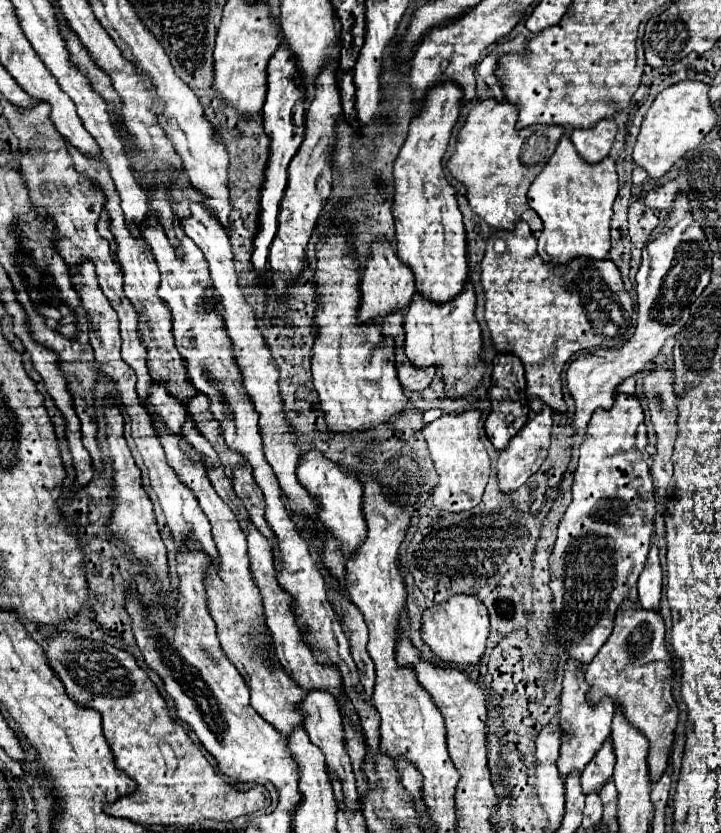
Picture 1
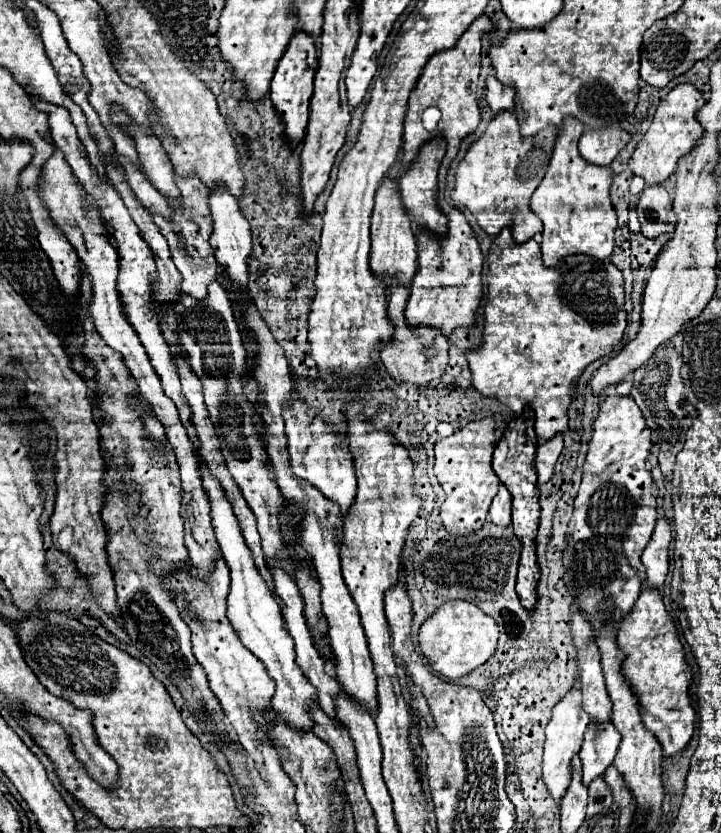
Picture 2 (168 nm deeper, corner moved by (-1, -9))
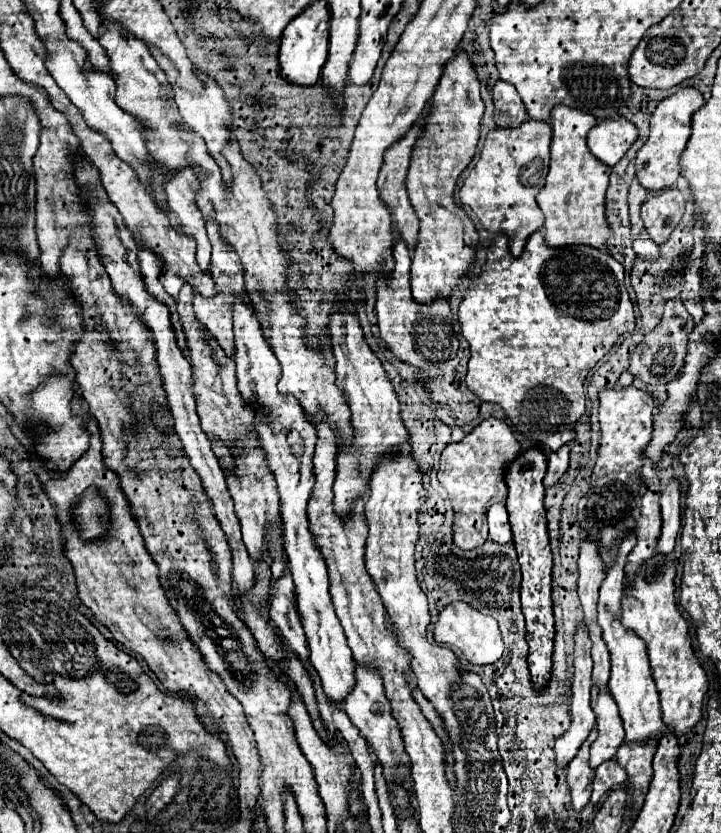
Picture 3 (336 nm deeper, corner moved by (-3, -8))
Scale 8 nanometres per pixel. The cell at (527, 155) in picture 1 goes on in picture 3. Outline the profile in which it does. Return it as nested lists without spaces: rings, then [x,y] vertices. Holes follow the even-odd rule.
[[[526,120],[518,128],[494,128],[488,132],[480,150],[480,160],[466,176],[458,196],[470,206],[480,224],[488,232],[506,234],[510,240],[510,254],[518,256],[524,250],[530,234],[544,226],[544,214],[536,204],[536,194],[544,186],[550,162],[552,128],[548,122]]]

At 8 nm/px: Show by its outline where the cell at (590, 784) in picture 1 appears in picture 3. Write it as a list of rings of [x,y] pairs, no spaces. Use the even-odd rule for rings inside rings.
[[[592,690],[592,710],[596,714],[598,738],[590,746],[590,768],[598,768],[602,762],[614,758],[618,746],[624,742],[624,730],[618,718],[618,706],[614,706],[608,690],[606,694]]]

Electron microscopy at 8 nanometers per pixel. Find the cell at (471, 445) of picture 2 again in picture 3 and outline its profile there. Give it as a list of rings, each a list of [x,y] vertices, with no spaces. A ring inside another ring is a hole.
[[[478,424],[460,442],[448,444],[440,458],[438,480],[452,500],[454,544],[460,546],[462,550],[472,550],[486,542],[488,538],[486,510],[490,508],[490,502],[500,502],[506,498],[504,468],[510,460],[514,460],[514,456],[518,456],[518,448],[514,446],[514,440],[510,440],[506,424],[502,424],[502,428],[486,426],[488,424]]]

